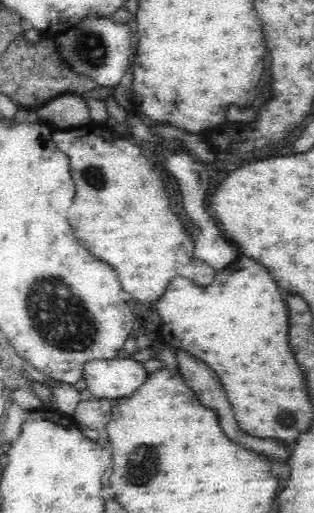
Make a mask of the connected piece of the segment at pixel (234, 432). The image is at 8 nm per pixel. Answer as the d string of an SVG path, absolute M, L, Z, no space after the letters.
M174 348L174 358L176 360L177 371L181 374L182 378L184 378L184 382L194 392L196 392L196 396L200 398L200 404L204 404L204 406L208 406L208 408L214 408L216 410L216 414L218 414L218 418L220 418L220 424L222 424L222 430L226 432L226 436L230 436L234 442L238 442L238 444L242 444L242 446L246 446L246 448L250 448L250 450L256 450L256 452L262 452L262 454L266 454L266 456L270 456L270 458L278 458L278 456L286 456L286 448L282 446L282 444L278 444L278 442L274 442L274 440L262 440L262 438L252 438L252 436L248 436L246 432L242 432L240 428L238 428L238 424L236 424L236 420L234 420L234 412L232 412L232 406L230 406L230 402L228 402L228 396L226 396L226 392L224 392L224 386L218 382L218 376L214 374L214 370L210 370L204 362L194 362L194 358L186 358L186 354L178 354L178 350Z

